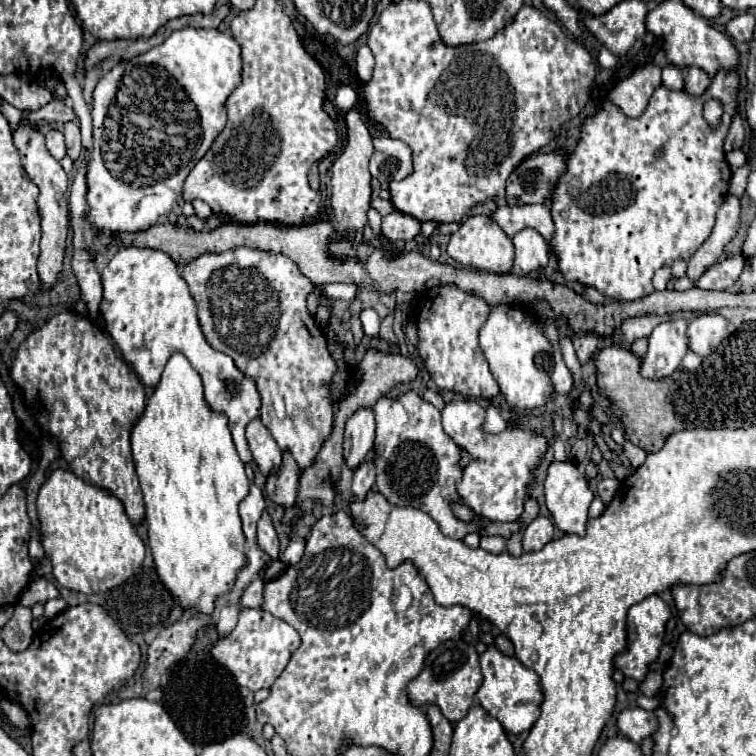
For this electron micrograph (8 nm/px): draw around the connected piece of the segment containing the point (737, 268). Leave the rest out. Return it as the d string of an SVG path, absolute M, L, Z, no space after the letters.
M743 256L723 258L721 262L713 264L697 280L697 288L701 288L701 290L717 290L717 292L719 290L729 290L739 280L743 268L745 268L745 258Z

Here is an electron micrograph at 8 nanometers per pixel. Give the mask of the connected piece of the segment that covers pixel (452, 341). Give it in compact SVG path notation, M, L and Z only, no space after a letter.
M443 284L433 288L429 308L419 318L417 350L423 358L427 372L439 388L451 390L467 398L481 398L489 402L499 394L499 384L493 378L477 342L479 330L485 324L487 316L489 304L477 294L463 292L455 284Z

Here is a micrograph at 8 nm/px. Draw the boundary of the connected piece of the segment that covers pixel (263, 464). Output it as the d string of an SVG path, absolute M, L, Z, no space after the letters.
M259 418L249 422L245 436L247 436L253 460L259 466L259 470L263 474L269 474L271 470L277 470L277 466L281 464L281 454L283 452L277 446L277 442L273 440L271 432L261 424Z

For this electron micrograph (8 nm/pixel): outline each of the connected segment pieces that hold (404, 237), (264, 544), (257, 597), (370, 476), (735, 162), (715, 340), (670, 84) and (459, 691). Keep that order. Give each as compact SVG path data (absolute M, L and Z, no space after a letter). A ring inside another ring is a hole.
M393 210L383 218L383 236L391 242L409 242L419 234L419 226L421 222L417 222L415 218Z
M267 512L261 516L261 522L257 524L257 544L271 560L279 560L279 552L281 552L279 538Z
M257 578L245 588L241 596L241 608L259 608L261 602L263 602L263 580Z
M371 454L371 460L365 460L363 464L357 466L353 474L353 484L351 484L351 494L355 498L365 498L365 494L375 486L375 454Z
M742 149L734 150L729 154L726 154L726 160L728 162L731 171L735 171L739 167L741 167L746 162L746 154Z
M705 312L689 322L689 348L701 356L709 356L727 336L727 320L721 314Z
M665 66L663 68L663 84L671 90L683 90L683 76L681 70L675 66Z
M449 640L449 642L439 644L435 650L427 654L423 670L419 672L419 676L415 676L409 682L407 692L413 704L417 706L437 704L441 712L445 714L445 718L449 718L451 722L457 722L465 716L465 710L473 706L473 698L481 682L483 682L483 674L479 668L479 654L475 646L463 640Z

